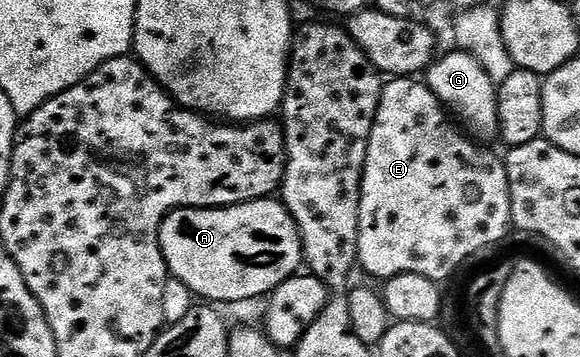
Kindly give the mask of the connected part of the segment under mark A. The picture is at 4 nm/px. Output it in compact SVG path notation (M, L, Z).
M276 198L235 204L229 208L174 208L160 223L160 252L164 255L164 260L168 264L169 273L175 279L185 284L199 299L201 296L204 299L201 301L215 302L217 305L236 304L239 300L256 300L259 296L261 298L267 297L282 282L286 282L301 271L300 263L303 262L304 256L306 256L306 250L300 241L300 231L294 222L294 218L288 213L288 209L284 207L283 203Z

